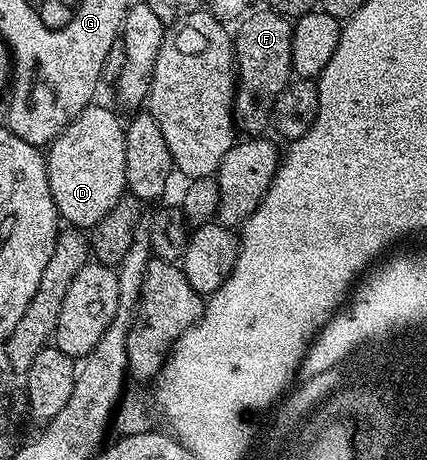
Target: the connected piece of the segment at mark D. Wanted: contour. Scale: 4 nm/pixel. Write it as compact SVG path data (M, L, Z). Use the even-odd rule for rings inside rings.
M92 103L84 111L80 111L78 117L70 120L70 124L61 133L59 137L55 137L48 146L48 152L45 154L46 170L48 171L48 183L52 191L52 199L58 208L58 216L67 226L77 227L83 231L88 231L93 224L100 223L100 219L104 219L104 215L108 215L108 211L112 211L112 207L116 207L116 203L127 192L126 187L126 125L121 121L116 114L110 109L105 109L104 106L98 103Z

